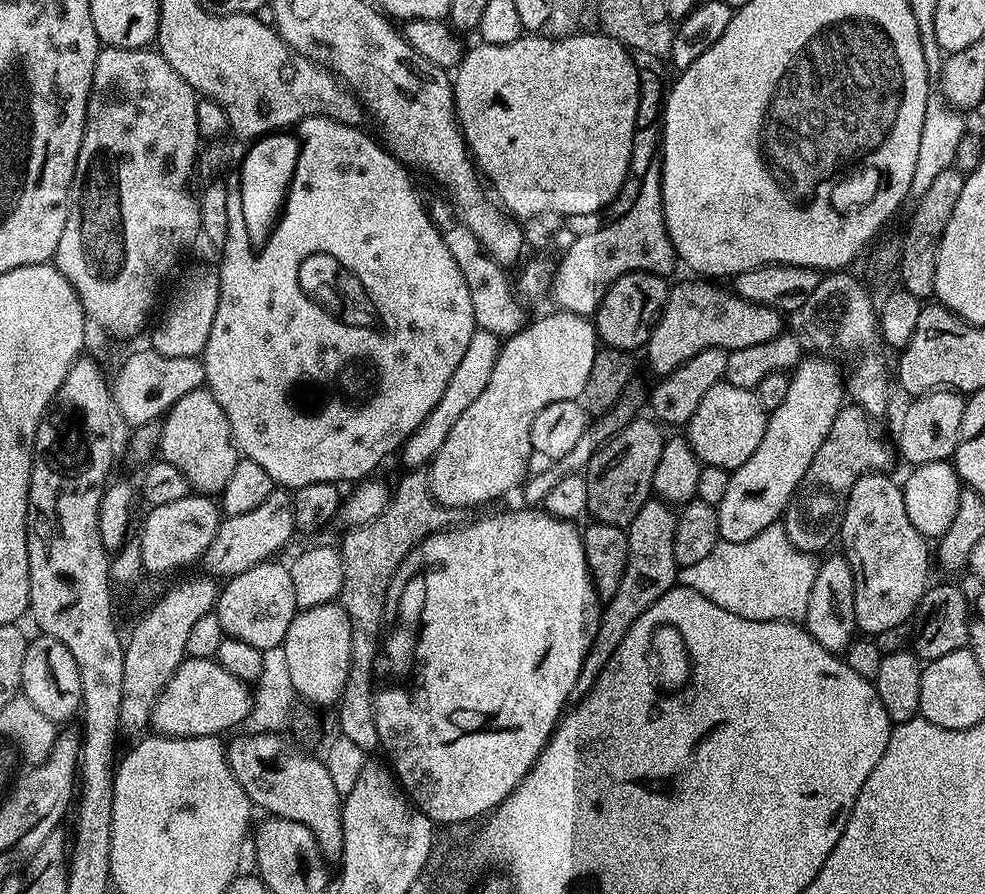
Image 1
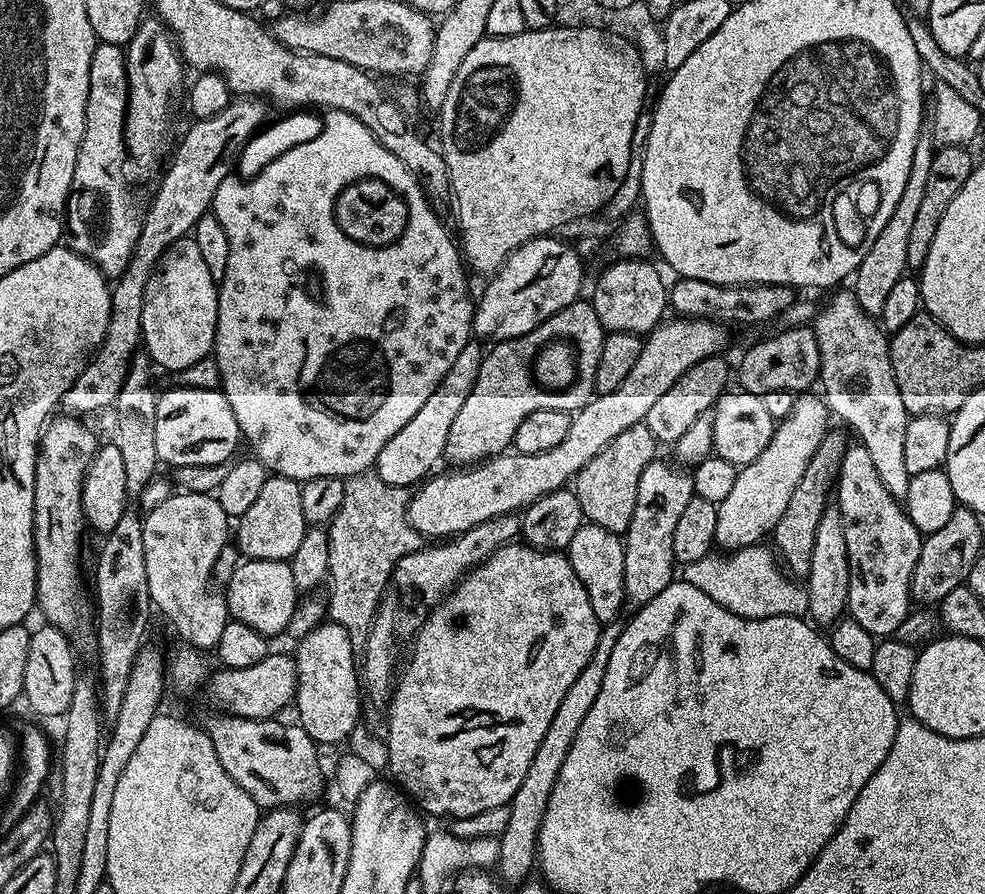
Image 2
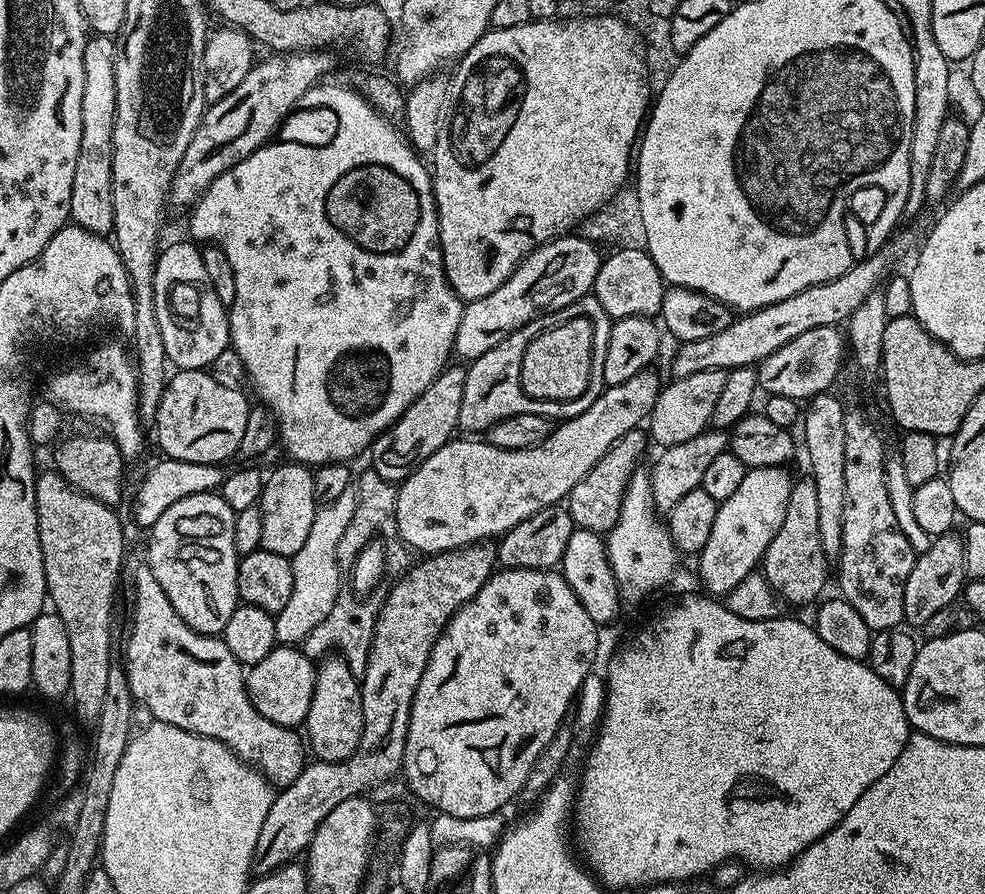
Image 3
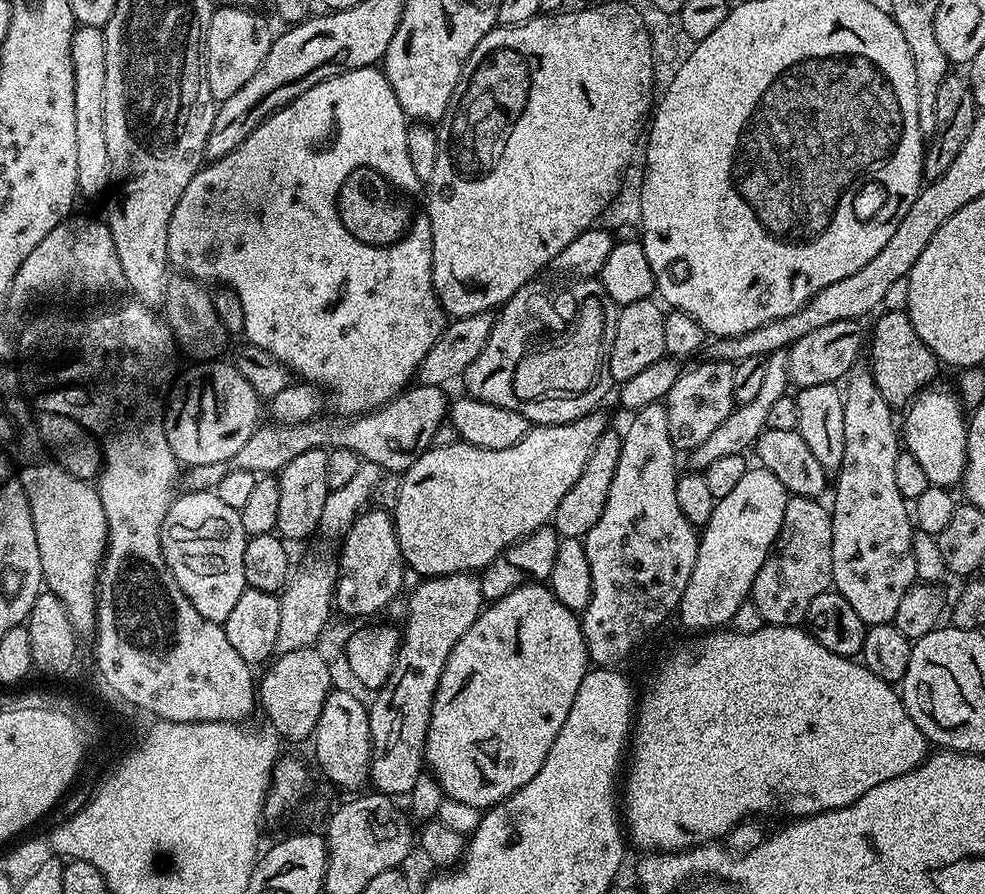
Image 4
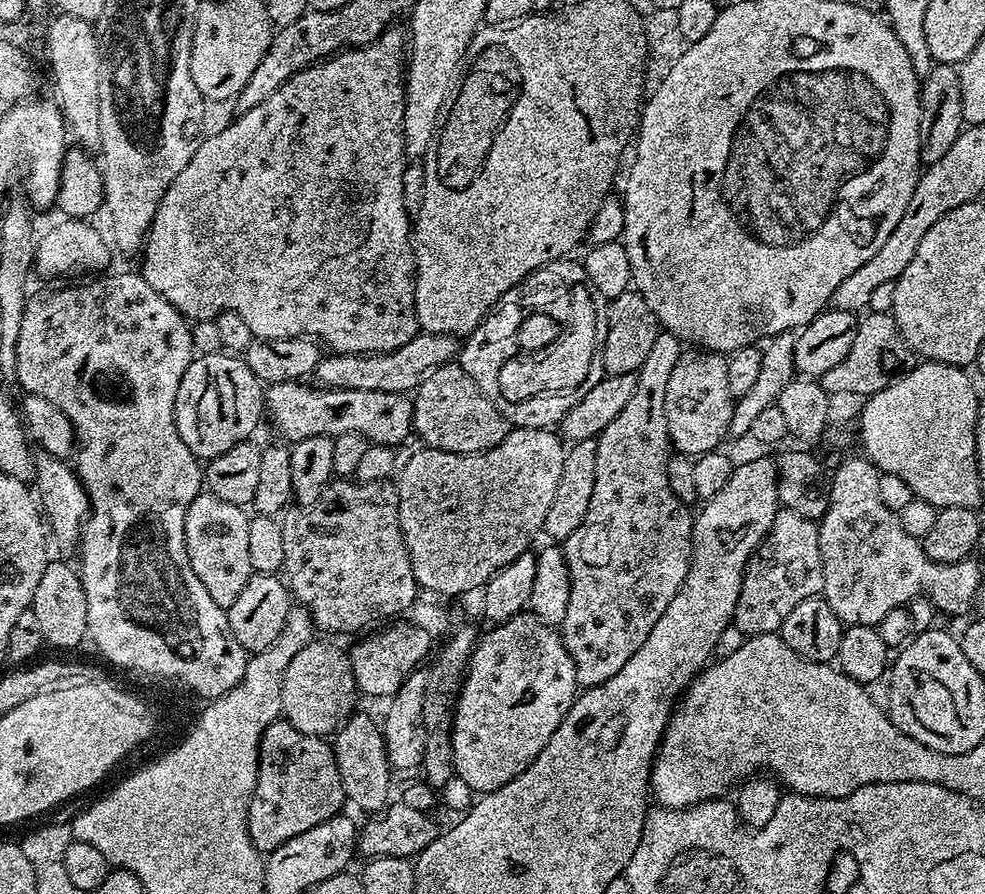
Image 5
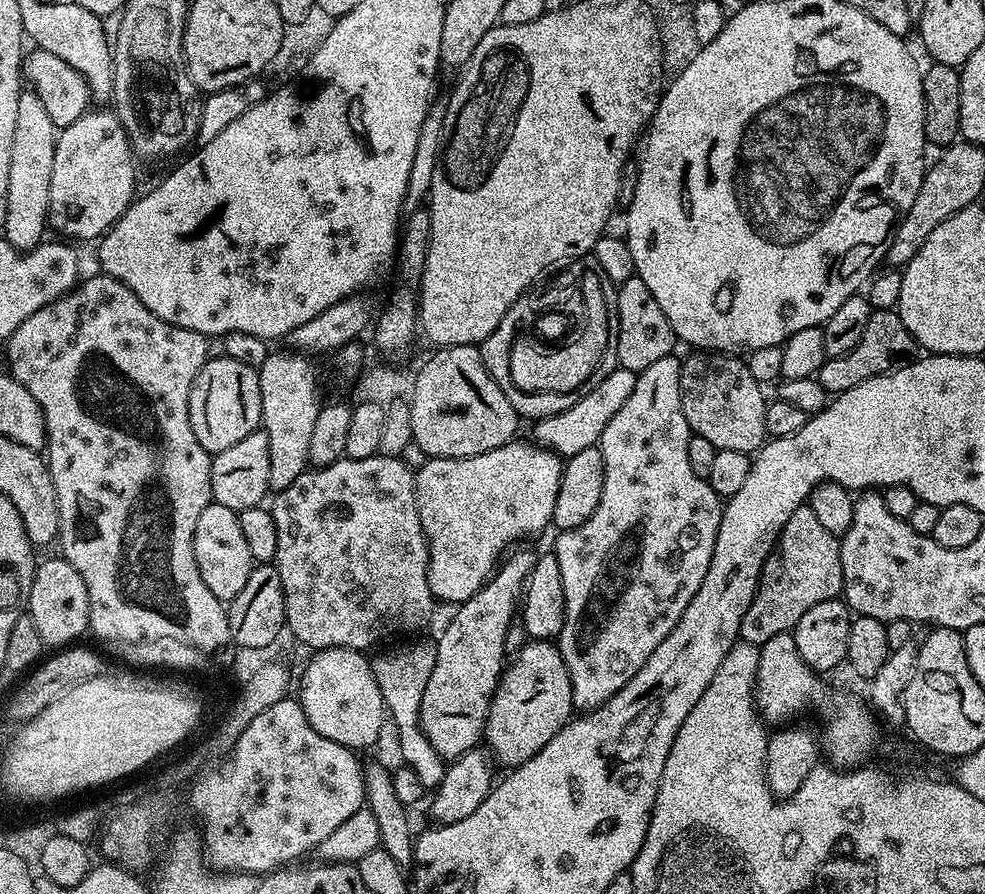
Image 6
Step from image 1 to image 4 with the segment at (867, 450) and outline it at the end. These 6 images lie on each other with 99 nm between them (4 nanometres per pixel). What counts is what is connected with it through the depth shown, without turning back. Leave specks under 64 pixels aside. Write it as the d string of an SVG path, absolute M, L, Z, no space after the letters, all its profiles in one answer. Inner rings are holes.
M811 496L789 499L780 533L762 570L752 583L750 602L768 626L800 626L805 623L810 602L829 591L832 582L832 514Z

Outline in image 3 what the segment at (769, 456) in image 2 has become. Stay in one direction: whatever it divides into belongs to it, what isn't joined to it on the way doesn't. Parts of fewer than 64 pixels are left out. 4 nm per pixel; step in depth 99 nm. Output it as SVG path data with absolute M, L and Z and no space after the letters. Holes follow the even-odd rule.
M783 467L771 468L749 468L746 478L742 478L742 483L739 484L738 490L734 490L734 494L730 494L730 498L719 501L716 517L714 518L714 526L710 530L710 539L707 540L706 546L698 553L700 560L700 580L704 583L703 591L711 594L716 598L727 597L730 590L734 590L734 586L738 586L738 582L742 582L742 578L753 575L761 567L764 555L766 554L766 546L770 546L770 542L774 542L774 534L778 534L778 529L782 527L782 518L786 518L786 502L790 502L790 490L792 489L794 480L793 477L788 477Z

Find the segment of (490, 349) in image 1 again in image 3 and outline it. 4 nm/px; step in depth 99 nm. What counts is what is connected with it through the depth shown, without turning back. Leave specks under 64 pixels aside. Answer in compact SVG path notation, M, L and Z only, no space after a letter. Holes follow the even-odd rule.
M449 366L439 372L434 378L434 382L430 382L430 386L426 386L426 390L422 390L420 397L382 435L376 437L376 441L372 443L370 449L371 471L377 472L384 480L403 482L418 465L426 462L426 458L430 458L430 454L434 454L434 450L438 450L453 439L455 432L452 431L457 431L460 422L462 390L466 390L466 371L463 367Z

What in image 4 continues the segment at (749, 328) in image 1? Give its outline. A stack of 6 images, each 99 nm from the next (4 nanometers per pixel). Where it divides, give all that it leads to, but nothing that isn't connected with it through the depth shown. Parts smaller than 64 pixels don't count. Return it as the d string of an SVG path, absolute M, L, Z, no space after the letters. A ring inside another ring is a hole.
M600 410L587 412L582 418L571 420L565 424L541 424L529 427L528 432L514 446L506 446L502 450L490 450L489 448L479 448L473 444L455 442L456 444L440 444L423 452L411 466L400 476L400 493L396 495L394 505L394 519L396 521L396 533L398 534L398 546L404 555L404 563L409 569L417 572L417 577L427 578L429 576L442 576L458 574L459 572L479 573L488 564L494 562L499 556L503 556L505 549L512 544L518 543L532 532L539 530L540 527L547 525L556 513L558 502L566 498L566 490L578 482L582 470L586 470L586 461L590 459L590 454L594 454L594 446L598 438L609 427L608 420L600 413Z

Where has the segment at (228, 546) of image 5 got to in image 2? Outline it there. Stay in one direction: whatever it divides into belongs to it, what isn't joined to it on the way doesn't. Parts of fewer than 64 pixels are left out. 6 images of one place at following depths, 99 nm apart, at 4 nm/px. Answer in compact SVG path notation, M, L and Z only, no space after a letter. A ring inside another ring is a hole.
M177 491L166 498L154 510L144 516L142 543L146 545L146 582L150 582L150 598L155 611L160 612L176 627L187 647L197 650L215 650L222 629L229 622L228 603L224 601L224 592L212 592L214 589L214 564L218 562L218 554L222 554L224 545L229 543L228 524L230 518L222 510L215 495Z

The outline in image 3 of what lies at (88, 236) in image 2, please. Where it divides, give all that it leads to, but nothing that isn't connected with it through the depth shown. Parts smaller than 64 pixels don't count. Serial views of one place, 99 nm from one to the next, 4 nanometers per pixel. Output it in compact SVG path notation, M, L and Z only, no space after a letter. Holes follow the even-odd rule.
M99 34L89 35L86 54L82 54L82 70L86 73L86 86L82 86L82 142L78 146L78 166L74 166L74 186L70 194L70 220L77 228L108 234L112 231L112 131L114 130L114 62L118 44L113 37Z

